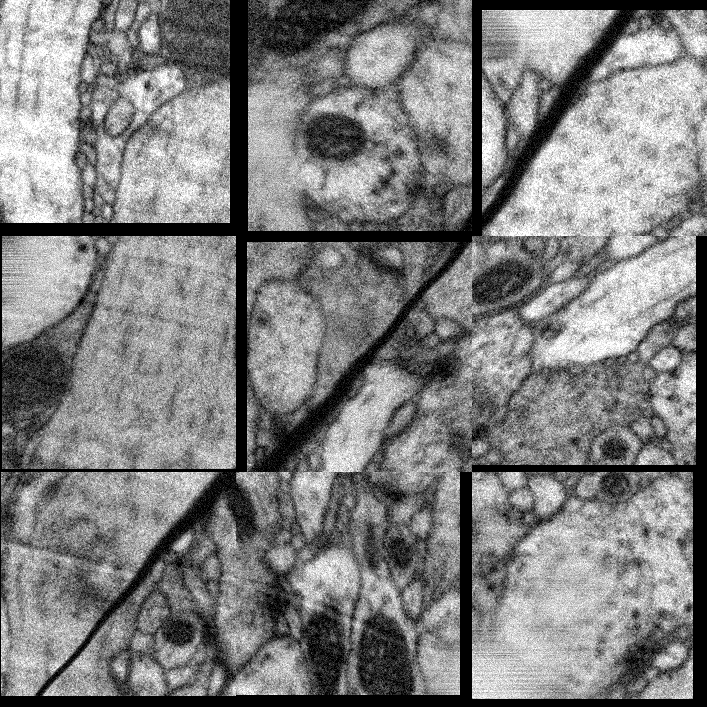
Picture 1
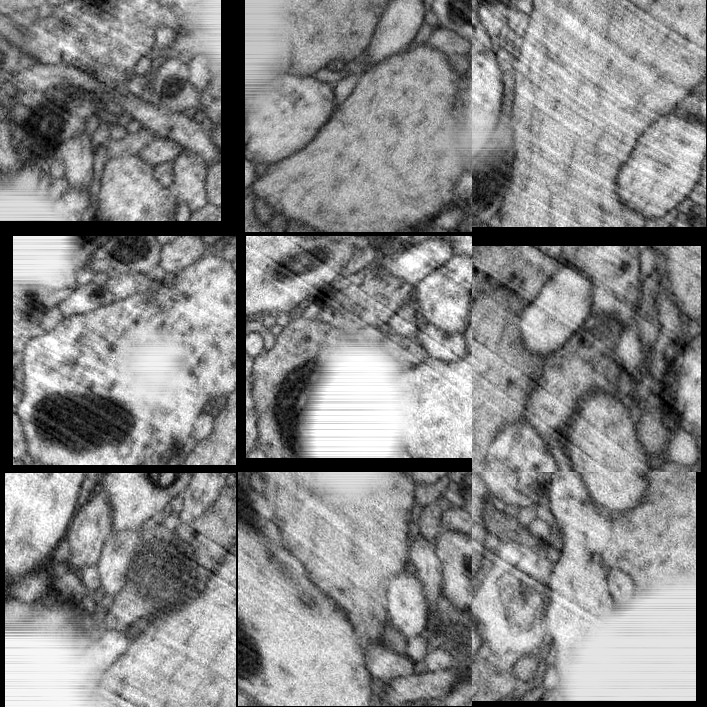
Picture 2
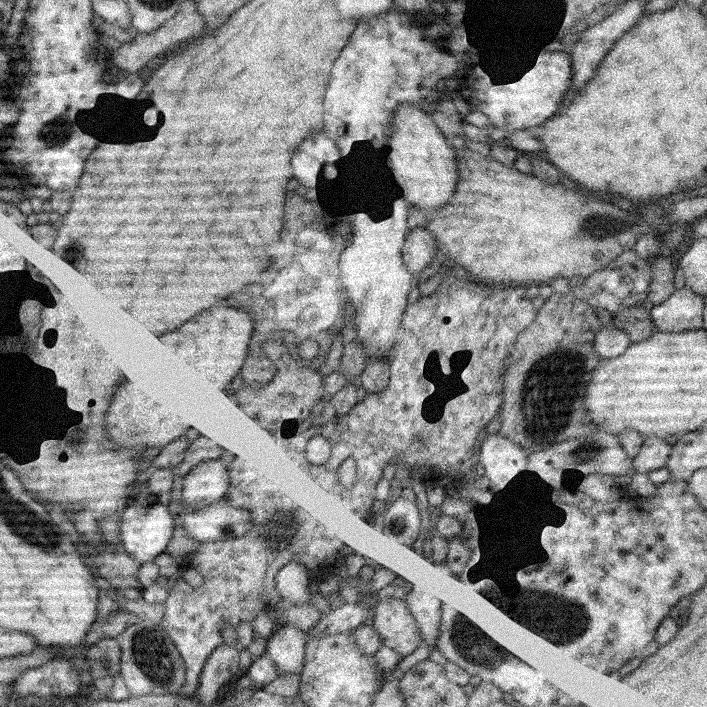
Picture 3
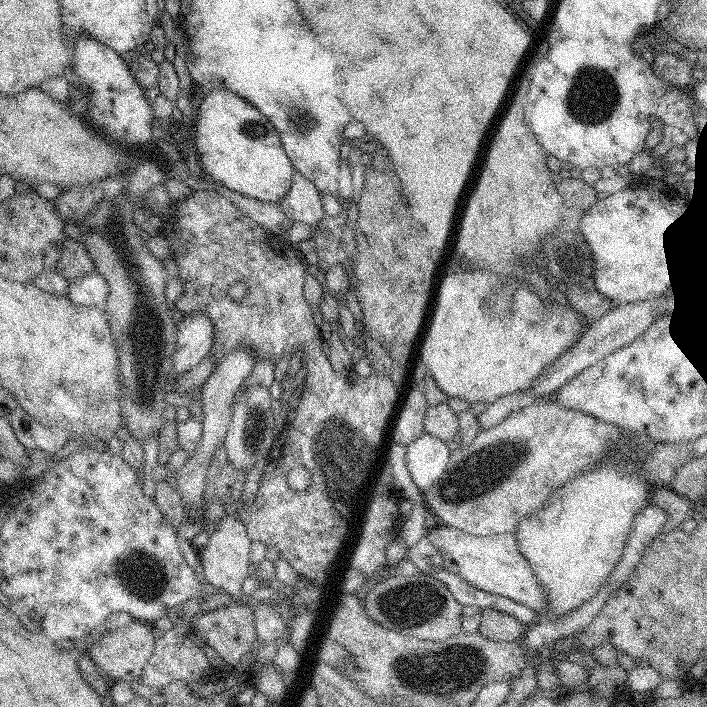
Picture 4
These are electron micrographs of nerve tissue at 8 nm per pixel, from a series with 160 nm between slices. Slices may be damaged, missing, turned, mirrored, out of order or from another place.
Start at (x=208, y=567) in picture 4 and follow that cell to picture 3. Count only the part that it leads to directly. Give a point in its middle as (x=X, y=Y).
(x=393, y=622)

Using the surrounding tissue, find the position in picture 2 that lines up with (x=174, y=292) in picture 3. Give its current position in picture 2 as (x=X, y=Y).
(x=624, y=114)

